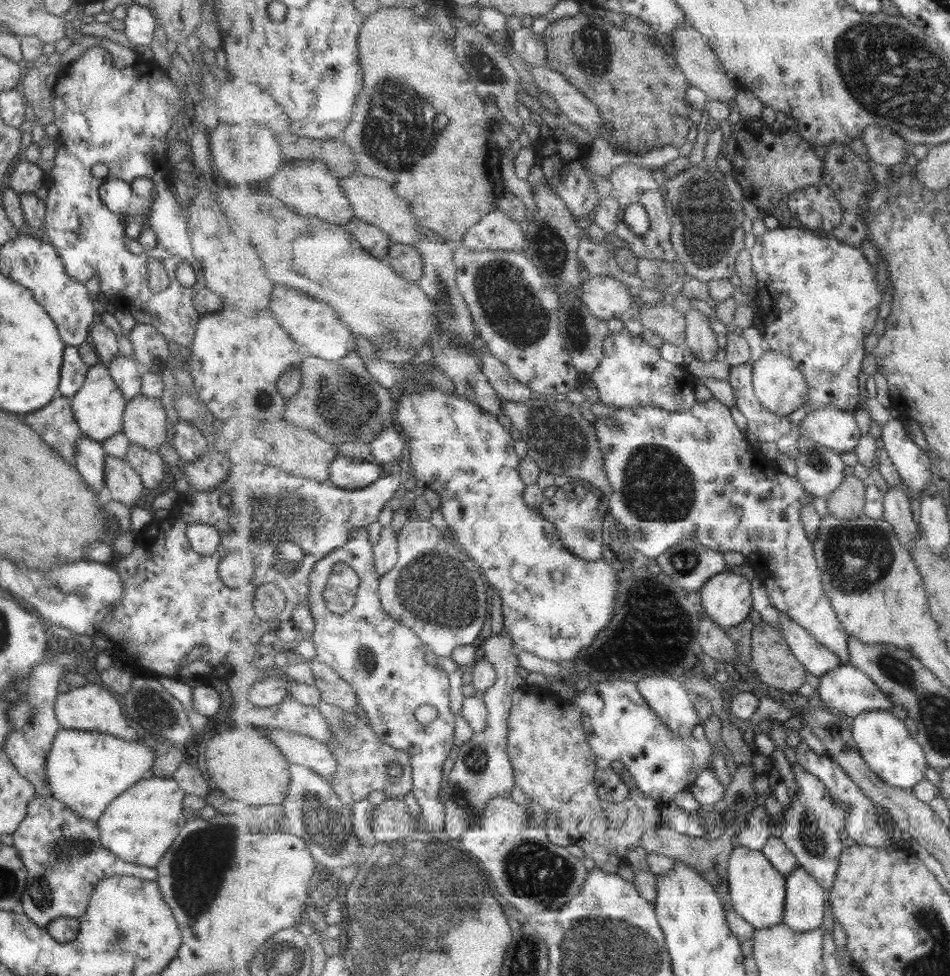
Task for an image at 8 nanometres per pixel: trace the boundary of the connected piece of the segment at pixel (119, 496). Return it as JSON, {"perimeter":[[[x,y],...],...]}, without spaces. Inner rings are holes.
{"perimeter":[[[105,456],[104,485],[110,492],[111,503],[132,507],[142,498],[143,485],[139,475],[123,459]]]}

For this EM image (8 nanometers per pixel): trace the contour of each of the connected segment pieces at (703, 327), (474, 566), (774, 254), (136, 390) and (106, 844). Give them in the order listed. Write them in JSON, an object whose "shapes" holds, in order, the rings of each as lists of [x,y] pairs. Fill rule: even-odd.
{"shapes":[[[[706,311],[689,312],[686,318],[686,346],[690,348],[693,356],[700,361],[714,360],[719,352],[719,344],[717,344],[717,334],[713,330],[707,316]]],[[[420,517],[406,521],[400,529],[398,537],[400,538],[400,561],[396,564],[393,570],[390,570],[388,573],[380,576],[380,589],[378,593],[380,599],[382,600],[382,604],[384,605],[383,609],[385,612],[389,613],[389,616],[392,616],[402,625],[412,628],[417,633],[417,636],[420,636],[421,640],[425,641],[427,646],[429,646],[429,649],[431,649],[439,658],[451,657],[457,648],[473,644],[473,642],[479,638],[481,628],[483,628],[483,624],[485,624],[485,616],[487,616],[487,582],[485,582],[486,578],[481,576],[482,568],[461,546],[458,546],[455,542],[449,540],[446,534],[439,532],[439,530],[431,524],[431,522],[423,520]]],[[[778,226],[776,229],[768,230],[756,239],[755,245],[750,250],[752,255],[752,265],[756,272],[758,286],[755,288],[753,294],[758,302],[758,314],[756,319],[757,325],[763,330],[763,341],[767,348],[784,352],[789,355],[796,363],[797,366],[804,372],[809,385],[809,400],[806,405],[793,414],[787,414],[787,418],[793,426],[799,426],[802,420],[813,410],[828,407],[829,405],[836,406],[842,411],[854,413],[859,408],[859,374],[863,370],[863,360],[867,356],[865,352],[865,338],[871,334],[871,330],[875,328],[877,319],[879,319],[879,304],[881,304],[881,290],[879,290],[879,280],[877,280],[876,270],[871,268],[869,260],[862,254],[861,248],[847,245],[841,240],[834,237],[821,238],[808,232],[806,228],[801,227],[783,227]]],[[[117,355],[109,364],[104,364],[115,386],[127,401],[140,394],[140,377],[142,374],[138,365],[131,356]]],[[[146,775],[139,779],[107,804],[96,820],[101,846],[126,863],[154,868],[179,829],[188,822],[183,812],[184,796],[183,790],[172,778]]]]}

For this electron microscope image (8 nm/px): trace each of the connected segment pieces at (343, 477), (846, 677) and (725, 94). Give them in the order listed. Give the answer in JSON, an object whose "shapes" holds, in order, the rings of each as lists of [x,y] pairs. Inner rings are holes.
{"shapes":[[[[337,456],[336,460],[331,463],[331,478],[330,482],[337,485],[339,488],[359,489],[368,487],[381,478],[381,468],[373,459],[364,461],[363,458],[353,458]]],[[[840,665],[820,679],[819,697],[846,719],[855,719],[865,712],[889,711],[894,703],[869,678],[852,665]]],[[[689,21],[682,22],[671,34],[675,56],[681,70],[689,77],[690,86],[694,86],[707,96],[707,100],[730,103],[736,100],[739,87],[732,75],[725,71],[724,66],[719,62],[718,56],[709,46],[706,36],[701,34]]]]}

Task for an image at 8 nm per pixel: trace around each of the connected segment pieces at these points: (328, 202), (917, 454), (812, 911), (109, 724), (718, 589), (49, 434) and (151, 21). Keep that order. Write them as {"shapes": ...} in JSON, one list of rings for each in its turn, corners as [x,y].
{"shapes":[[[[286,159],[280,172],[269,179],[264,186],[279,200],[285,200],[289,208],[301,212],[303,216],[323,219],[333,224],[345,225],[356,217],[349,198],[341,189],[340,179],[335,176],[322,160]]],[[[893,418],[883,424],[879,441],[909,493],[918,496],[933,483],[930,455],[911,440],[901,420]]],[[[799,866],[787,878],[784,923],[795,932],[816,931],[825,920],[825,892],[819,881]]],[[[92,683],[80,688],[70,687],[67,692],[58,694],[54,702],[54,716],[60,729],[65,731],[95,731],[122,738],[124,741],[136,738],[133,728],[127,724],[121,708],[111,692]]],[[[728,570],[712,576],[701,588],[700,598],[707,615],[725,630],[744,623],[745,620],[749,619],[749,614],[753,610],[750,580],[744,575],[734,574]]],[[[56,394],[41,410],[25,413],[23,420],[41,436],[45,444],[49,444],[51,450],[74,466],[75,443],[83,434],[73,420],[68,397]]],[[[133,4],[127,5],[126,15],[122,20],[125,36],[135,45],[149,47],[153,41],[156,18],[148,7]]]]}

